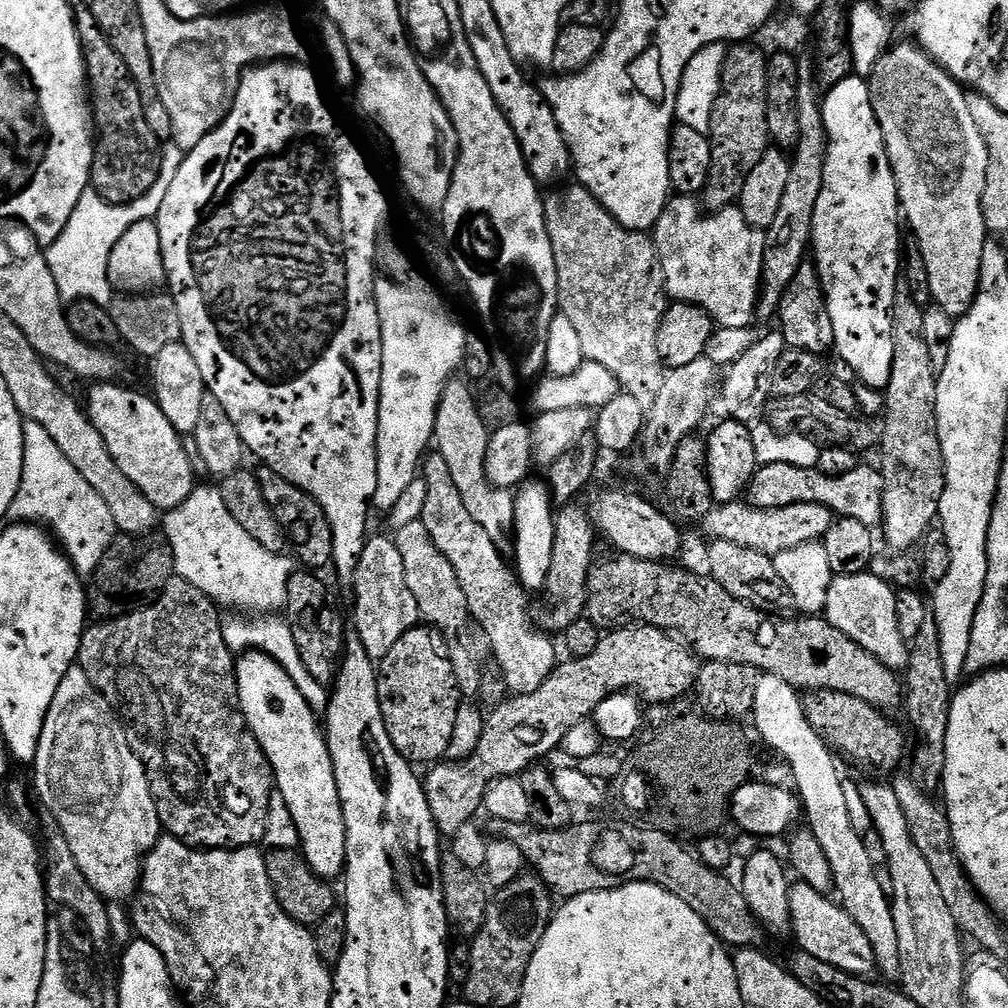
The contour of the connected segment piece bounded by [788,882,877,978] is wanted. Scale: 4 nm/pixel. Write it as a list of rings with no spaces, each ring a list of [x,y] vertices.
[[[796,882],[789,887],[788,890],[788,913],[792,919],[791,935],[796,936],[799,951],[806,954],[814,954],[814,958],[818,958],[822,962],[830,962],[830,966],[834,966],[843,972],[849,972],[852,976],[871,977],[871,972],[877,971],[876,959],[874,958],[874,950],[870,946],[870,938],[866,938],[866,934],[862,934],[862,926],[858,926],[858,922],[854,922],[854,918],[850,918],[850,914],[835,899],[829,898],[825,893],[814,890],[814,886],[803,882]]]

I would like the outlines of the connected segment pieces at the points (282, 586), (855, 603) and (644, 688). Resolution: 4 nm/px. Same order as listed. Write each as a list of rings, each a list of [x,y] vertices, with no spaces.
[[[219,487],[193,488],[190,498],[186,498],[182,506],[167,509],[165,516],[168,517],[165,520],[163,517],[162,535],[172,551],[176,567],[175,575],[179,579],[190,582],[190,586],[202,590],[202,594],[209,596],[213,604],[223,606],[225,609],[237,608],[240,611],[237,613],[240,614],[272,614],[275,613],[272,612],[275,608],[285,607],[288,579],[294,574],[293,561],[287,555],[262,550],[262,546],[258,546],[258,542],[254,542],[254,538],[250,538],[250,534],[246,534],[246,530],[242,530],[242,526],[238,526],[234,518],[230,518],[226,502],[222,502]]]
[[[871,571],[835,577],[828,591],[824,612],[826,619],[835,628],[858,642],[858,646],[862,646],[867,652],[874,654],[874,658],[878,658],[878,662],[882,662],[887,668],[904,670],[908,667],[910,644],[898,630],[896,592],[891,584],[882,582],[882,578],[873,576]]]
[[[640,624],[639,626],[632,626],[636,628],[628,628],[629,626],[620,626],[615,630],[609,631],[607,634],[601,635],[604,636],[596,644],[596,649],[593,650],[589,656],[580,656],[577,660],[568,660],[565,662],[557,663],[556,669],[552,671],[550,675],[546,678],[546,682],[542,682],[542,686],[538,686],[538,690],[534,690],[534,694],[522,694],[517,696],[515,694],[509,695],[507,698],[509,700],[504,700],[496,709],[491,713],[487,713],[484,729],[482,730],[482,742],[478,742],[478,750],[474,750],[474,754],[470,754],[470,758],[461,760],[459,762],[440,762],[431,769],[432,772],[427,777],[423,777],[422,783],[424,785],[424,794],[429,802],[429,808],[432,811],[432,817],[436,823],[436,827],[440,829],[441,833],[445,837],[451,838],[452,835],[458,831],[462,825],[469,823],[473,819],[472,816],[477,811],[478,813],[484,807],[484,796],[488,792],[488,786],[494,780],[501,780],[504,776],[515,776],[519,777],[521,772],[527,770],[527,768],[533,767],[537,762],[540,762],[540,759],[543,756],[548,756],[552,751],[559,749],[564,743],[566,738],[566,730],[571,730],[573,726],[578,726],[578,722],[589,719],[595,713],[596,708],[602,701],[611,696],[617,694],[635,694],[641,701],[647,702],[649,700],[652,704],[668,704],[671,700],[676,700],[679,696],[684,696],[693,691],[696,675],[700,672],[701,661],[697,659],[695,655],[679,639],[673,638],[669,633],[665,632],[662,628],[651,628],[648,624]]]

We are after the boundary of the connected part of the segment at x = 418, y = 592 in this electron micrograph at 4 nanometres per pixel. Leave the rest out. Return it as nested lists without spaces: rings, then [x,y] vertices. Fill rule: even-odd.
[[[423,520],[409,522],[408,525],[395,529],[394,539],[398,546],[398,554],[402,554],[402,570],[406,570],[406,586],[410,586],[410,594],[414,594],[414,602],[418,602],[421,621],[435,630],[441,637],[448,639],[446,655],[452,662],[456,687],[461,697],[476,698],[480,692],[480,668],[472,657],[472,652],[459,640],[459,636],[470,628],[470,613],[466,594],[462,594],[462,582],[458,582],[458,574],[454,574],[454,566],[446,562],[446,558],[434,546],[434,538],[430,538],[430,530],[426,530]]]

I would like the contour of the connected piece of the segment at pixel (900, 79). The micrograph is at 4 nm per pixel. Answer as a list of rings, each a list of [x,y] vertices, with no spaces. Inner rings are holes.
[[[912,42],[898,44],[889,47],[884,57],[872,68],[868,89],[892,163],[903,219],[907,227],[908,224],[912,227],[909,228],[911,235],[916,237],[926,262],[926,274],[930,274],[932,299],[950,317],[959,318],[972,308],[980,285],[982,250],[990,240],[984,221],[984,191],[990,158],[986,142],[970,114],[965,89],[923,48]]]

